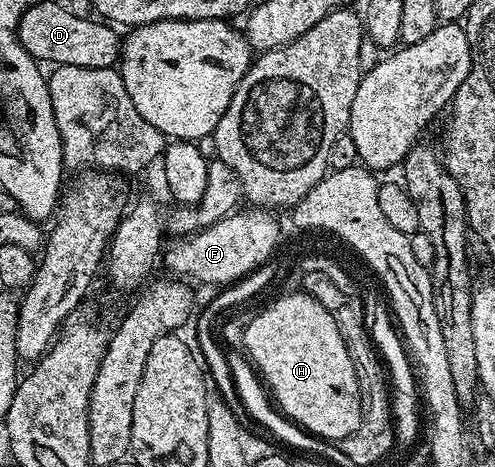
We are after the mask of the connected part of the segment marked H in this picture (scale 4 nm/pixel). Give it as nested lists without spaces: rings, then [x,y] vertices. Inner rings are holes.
[[[299,293],[284,294],[274,299],[261,314],[253,313],[245,329],[243,349],[266,383],[275,405],[291,421],[317,438],[339,440],[350,436],[360,426],[358,376],[354,376],[354,364],[338,332],[338,324],[334,324],[334,316],[330,316],[311,294]]]

